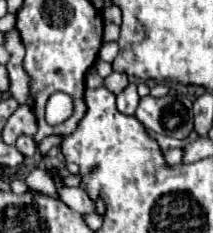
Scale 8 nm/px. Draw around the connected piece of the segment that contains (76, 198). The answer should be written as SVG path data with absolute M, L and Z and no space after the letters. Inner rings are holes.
M56 178L56 188L58 188L58 194L62 198L62 202L66 206L70 206L72 210L80 212L80 214L92 214L94 212L94 202L88 198L86 190L82 188L66 188L66 186L60 186L60 178Z

